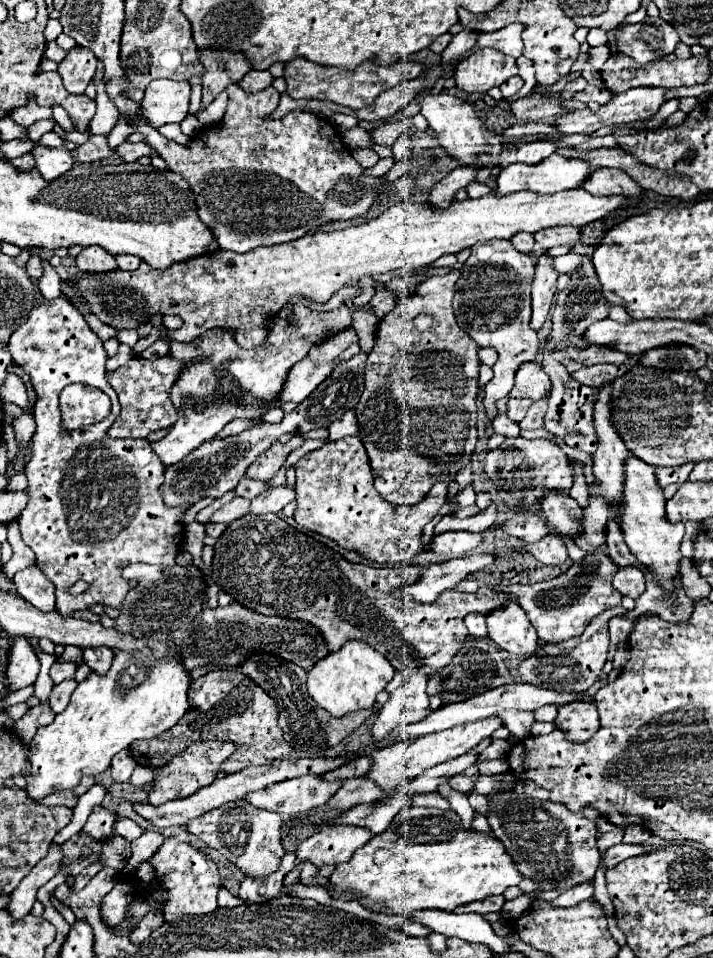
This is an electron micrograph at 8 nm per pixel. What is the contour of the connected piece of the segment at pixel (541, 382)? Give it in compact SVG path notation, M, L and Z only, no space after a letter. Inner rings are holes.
M530 362L530 364L522 364L522 368L518 368L516 384L514 384L510 396L540 400L548 390L550 390L548 374L542 370L540 364Z

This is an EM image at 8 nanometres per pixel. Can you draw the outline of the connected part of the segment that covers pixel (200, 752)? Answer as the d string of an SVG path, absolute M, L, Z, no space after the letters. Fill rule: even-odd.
M198 740L194 744L190 744L190 748L186 748L186 752L174 756L166 766L162 766L162 772L156 776L154 786L148 794L148 800L152 806L160 806L166 804L170 800L176 798L186 798L194 792L198 792L200 788L204 788L206 784L212 784L218 778L218 768L224 760L228 760L234 754L234 744L230 742L220 742L220 740Z

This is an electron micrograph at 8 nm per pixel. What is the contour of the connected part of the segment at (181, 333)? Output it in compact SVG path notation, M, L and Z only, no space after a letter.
M582 188L562 190L558 194L536 194L536 192L512 192L508 196L496 198L486 194L482 198L468 198L464 202L452 202L450 208L442 212L434 212L426 202L398 202L388 208L382 216L344 230L334 232L318 232L302 236L294 242L286 242L280 246L264 246L254 248L246 254L236 254L228 250L208 252L196 256L186 262L172 264L166 270L154 270L146 262L140 264L138 270L124 272L112 270L104 274L84 274L76 280L80 296L88 300L92 312L100 318L100 322L114 328L136 328L142 322L148 322L154 314L178 314L184 320L184 326L176 330L178 342L192 342L200 334L212 328L236 328L236 342L240 348L256 348L263 346L267 337L266 320L274 318L282 306L288 304L290 296L300 294L314 302L328 302L334 292L338 292L346 284L358 282L362 276L390 272L390 270L414 270L420 266L430 266L442 254L456 254L464 248L474 246L476 242L486 242L492 238L510 238L516 232L538 232L550 226L586 226L594 220L600 220L612 212L616 212L626 202L624 196L592 196Z

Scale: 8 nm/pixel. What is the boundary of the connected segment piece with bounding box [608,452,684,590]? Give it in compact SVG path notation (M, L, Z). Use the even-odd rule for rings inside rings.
M628 452L626 462L624 462L624 492L622 492L622 502L620 504L610 504L610 514L612 518L620 524L624 542L628 550L638 558L640 564L650 568L656 576L656 580L662 584L664 590L672 590L672 580L678 572L678 562L682 558L680 554L680 540L684 536L684 526L670 524L666 520L664 512L664 492L656 480L656 468L638 460Z

